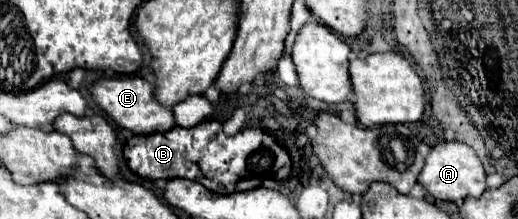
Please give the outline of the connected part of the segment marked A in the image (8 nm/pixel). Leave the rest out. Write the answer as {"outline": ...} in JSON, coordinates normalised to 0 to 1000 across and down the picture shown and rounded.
{"outline":[[[849,648],[822,721],[822,758],[807,804],[807,831],[842,904],[865,922],[888,922],[900,895],[931,895],[938,868],[938,785],[911,676],[892,648]]]}

